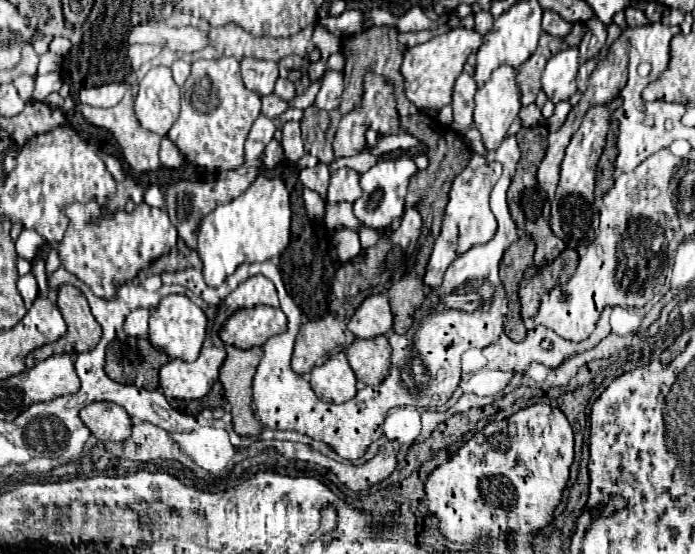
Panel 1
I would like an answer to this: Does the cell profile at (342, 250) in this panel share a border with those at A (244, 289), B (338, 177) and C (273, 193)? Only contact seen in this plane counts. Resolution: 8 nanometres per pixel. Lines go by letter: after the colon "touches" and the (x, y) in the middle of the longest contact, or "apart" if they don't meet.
A: apart
B: apart
C: apart

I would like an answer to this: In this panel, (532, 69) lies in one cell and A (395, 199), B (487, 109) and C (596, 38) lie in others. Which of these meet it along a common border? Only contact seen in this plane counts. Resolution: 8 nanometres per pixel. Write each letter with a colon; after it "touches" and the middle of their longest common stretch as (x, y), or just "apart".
A: apart
B: touches (519, 87)
C: apart

